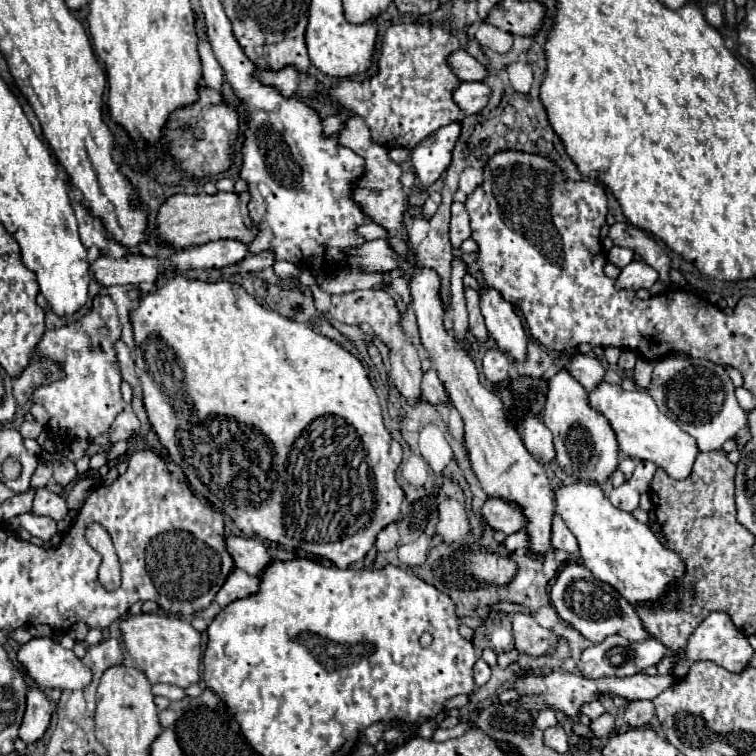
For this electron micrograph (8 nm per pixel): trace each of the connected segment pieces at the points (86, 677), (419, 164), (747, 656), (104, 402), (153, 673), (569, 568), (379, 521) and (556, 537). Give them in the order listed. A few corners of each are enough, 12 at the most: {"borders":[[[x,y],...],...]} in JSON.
{"borders":[[[32,638],[18,660],[40,688],[84,690],[82,660],[52,638]],[[452,122],[412,150],[420,190],[446,172],[460,124]],[[710,612],[676,652],[670,674],[712,660],[738,674],[754,648],[726,612]],[[114,300],[46,330],[32,358],[52,436],[94,440],[124,410]],[[128,616],[124,648],[146,678],[200,682],[202,636],[176,616]],[[564,564],[550,600],[594,644],[650,638],[636,610],[582,564]],[[240,284],[130,314],[144,408],[246,536],[400,520],[362,362]],[[556,514],[552,522],[552,546],[578,554],[578,540]]]}

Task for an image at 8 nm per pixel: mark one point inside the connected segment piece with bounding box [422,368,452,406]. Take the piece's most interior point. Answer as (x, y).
(432, 389)

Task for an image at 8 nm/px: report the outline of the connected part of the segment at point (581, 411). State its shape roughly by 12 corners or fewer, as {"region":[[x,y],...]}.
{"region":[[566,370],[548,382],[544,424],[568,476],[618,468],[608,420]]}

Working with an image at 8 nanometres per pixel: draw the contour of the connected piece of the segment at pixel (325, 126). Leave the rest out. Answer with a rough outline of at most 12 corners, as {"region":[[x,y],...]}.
{"region":[[328,116],[322,122],[326,136],[342,130],[344,116]]}

